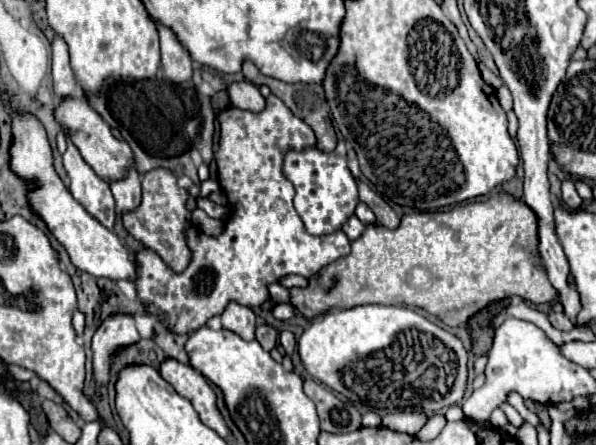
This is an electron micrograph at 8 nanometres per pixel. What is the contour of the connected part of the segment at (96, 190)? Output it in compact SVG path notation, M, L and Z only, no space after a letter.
M64 129L64 135L66 135L68 149L62 155L62 159L64 159L64 169L70 177L68 189L70 189L72 197L92 217L96 217L104 227L112 229L116 211L114 211L114 197L112 197L110 185L104 179L96 177L96 173L92 173L92 167L80 157L80 151L76 149L76 145L72 145L66 129Z

